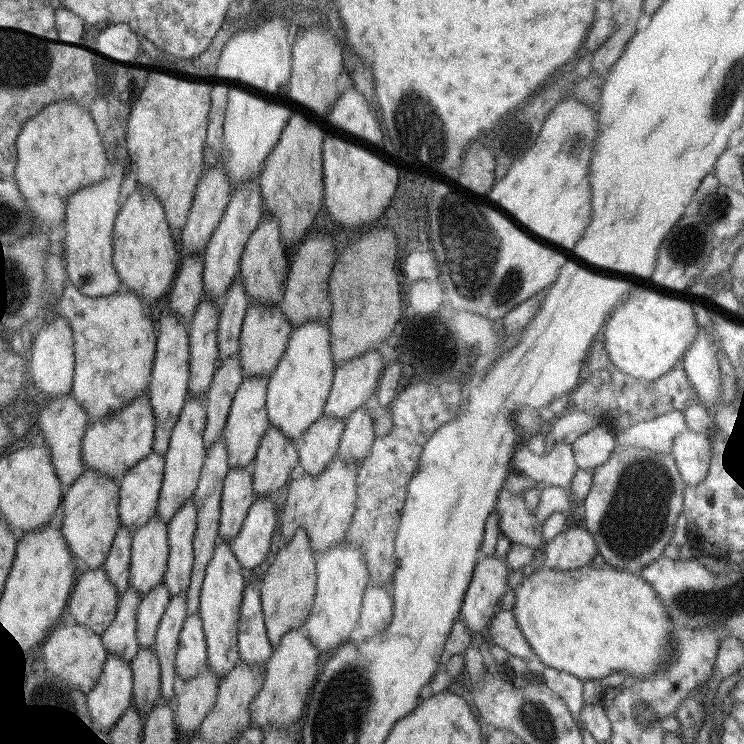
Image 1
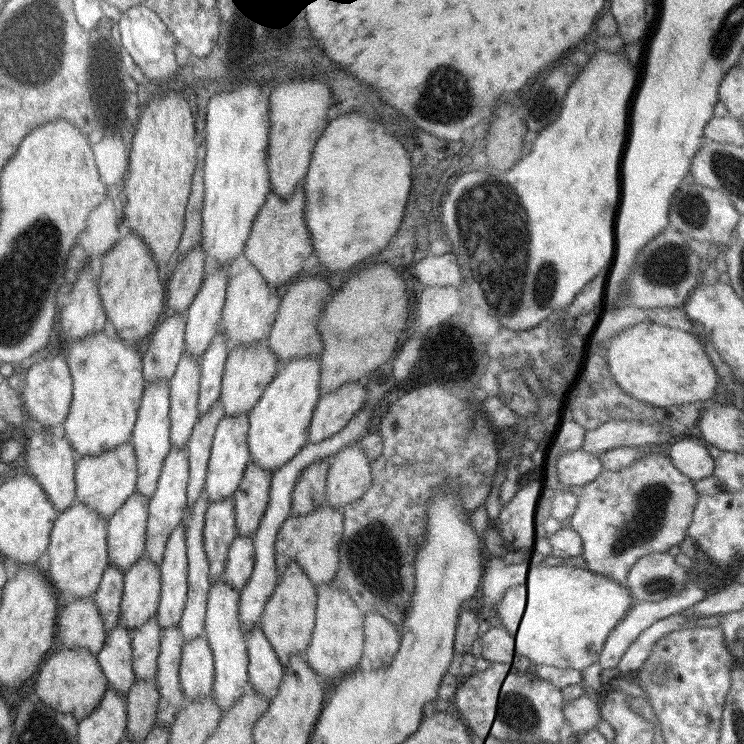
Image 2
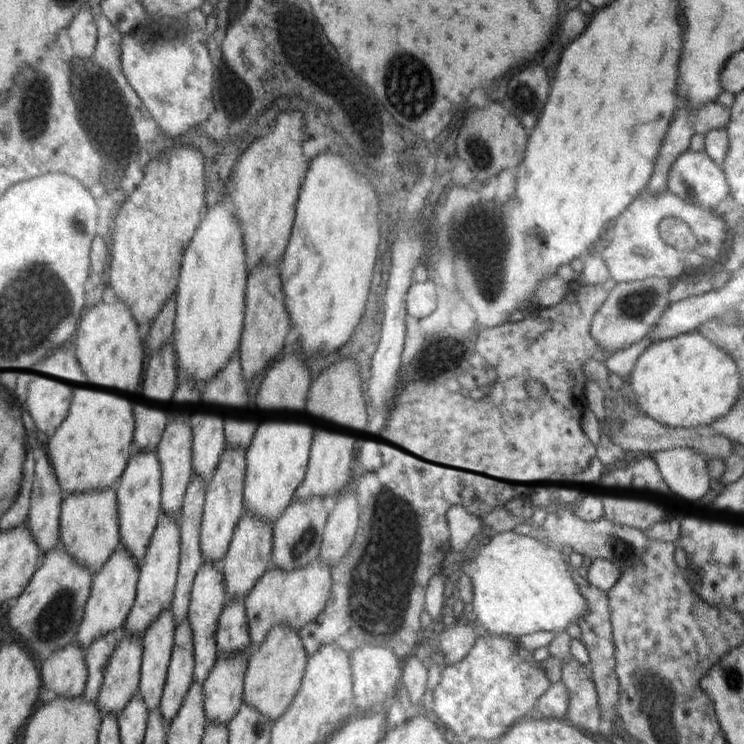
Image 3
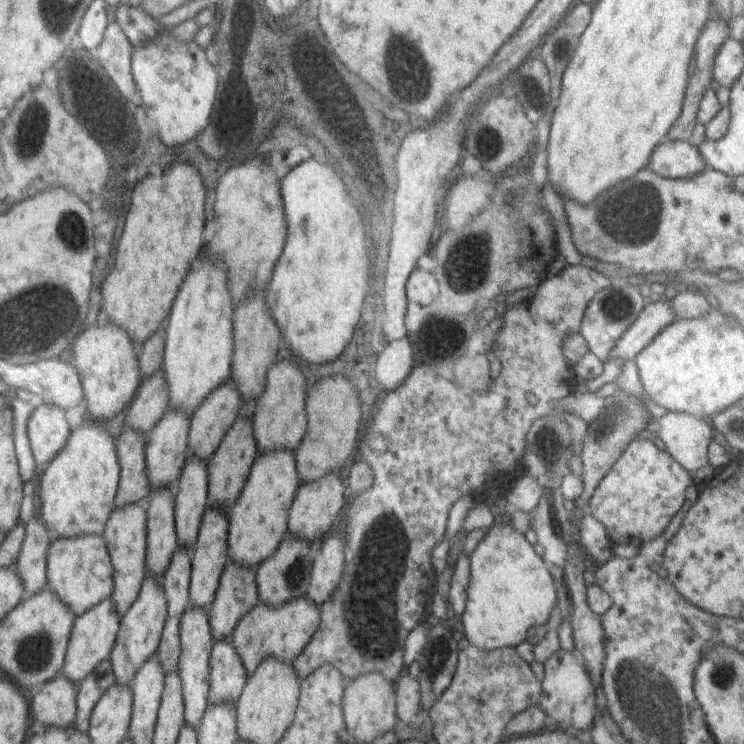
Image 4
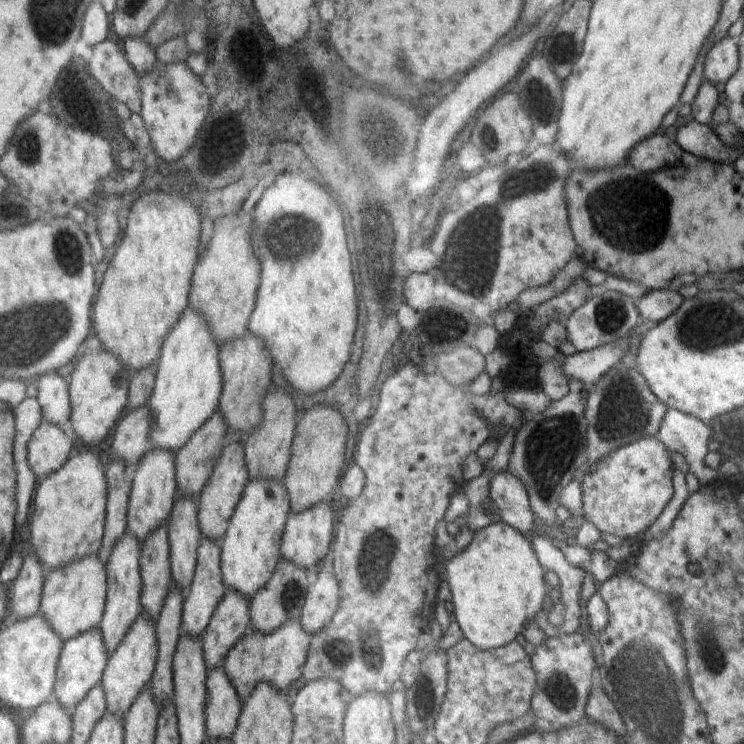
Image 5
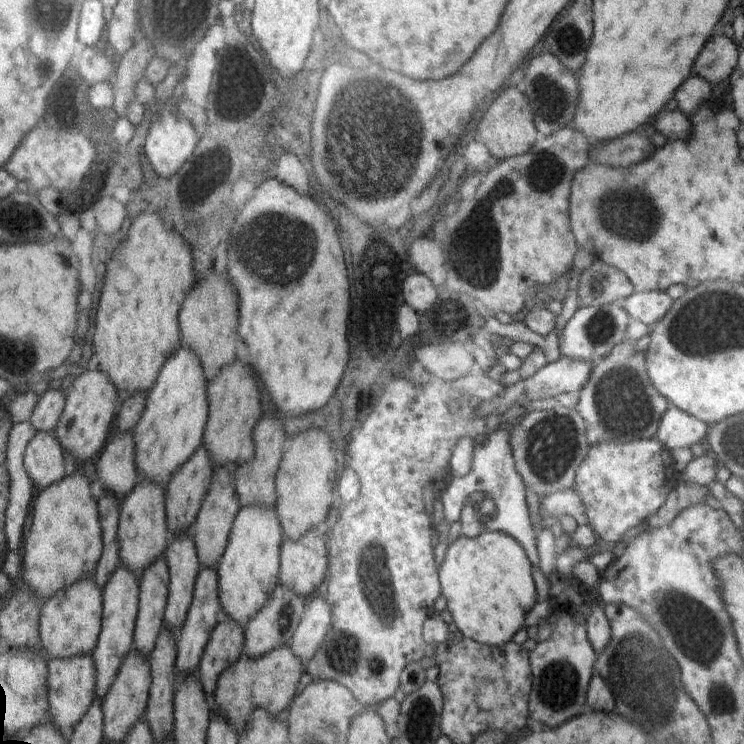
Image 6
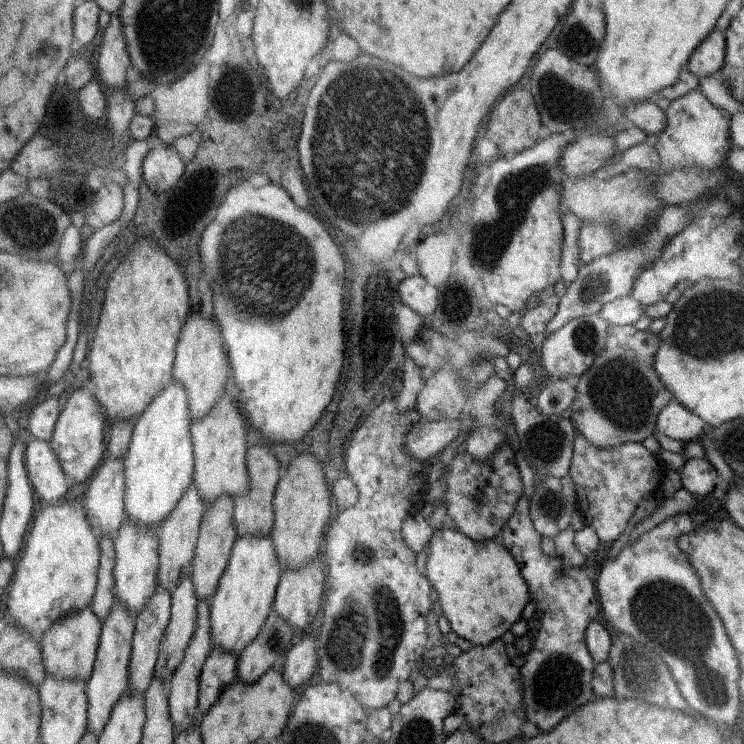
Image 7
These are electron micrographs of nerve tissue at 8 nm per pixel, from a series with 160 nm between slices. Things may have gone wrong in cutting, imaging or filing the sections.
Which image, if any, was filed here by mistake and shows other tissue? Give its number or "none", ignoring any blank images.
none

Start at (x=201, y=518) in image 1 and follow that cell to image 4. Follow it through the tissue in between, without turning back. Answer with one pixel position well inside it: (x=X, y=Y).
(x=170, y=721)

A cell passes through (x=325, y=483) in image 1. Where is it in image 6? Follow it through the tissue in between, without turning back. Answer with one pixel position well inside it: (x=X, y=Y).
(x=270, y=683)

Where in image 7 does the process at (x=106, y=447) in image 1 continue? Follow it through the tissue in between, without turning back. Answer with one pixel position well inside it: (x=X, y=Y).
(x=70, y=647)

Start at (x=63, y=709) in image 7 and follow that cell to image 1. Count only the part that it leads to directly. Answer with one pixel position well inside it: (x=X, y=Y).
(x=142, y=490)

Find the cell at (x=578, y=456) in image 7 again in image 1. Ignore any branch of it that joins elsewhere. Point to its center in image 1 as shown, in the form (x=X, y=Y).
(x=635, y=502)

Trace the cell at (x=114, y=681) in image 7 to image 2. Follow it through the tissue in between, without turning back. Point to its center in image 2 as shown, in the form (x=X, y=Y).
(x=153, y=441)

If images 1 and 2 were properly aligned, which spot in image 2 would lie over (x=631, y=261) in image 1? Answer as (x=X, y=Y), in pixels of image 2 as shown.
(x=629, y=255)

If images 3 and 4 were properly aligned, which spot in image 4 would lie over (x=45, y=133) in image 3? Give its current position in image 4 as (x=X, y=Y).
(x=47, y=123)

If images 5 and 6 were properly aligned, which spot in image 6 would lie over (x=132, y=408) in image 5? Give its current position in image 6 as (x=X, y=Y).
(x=132, y=408)

